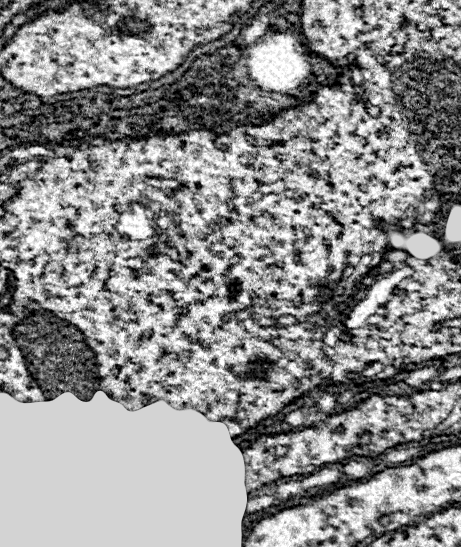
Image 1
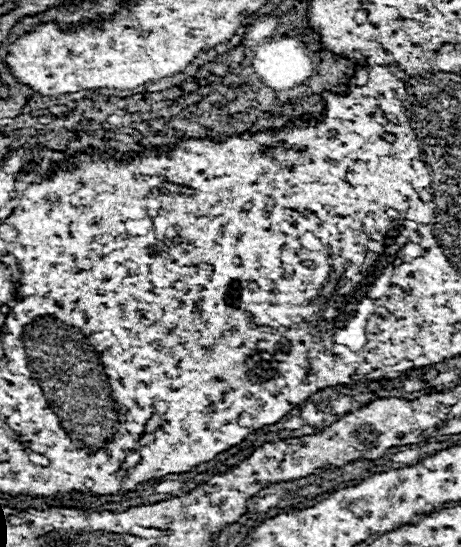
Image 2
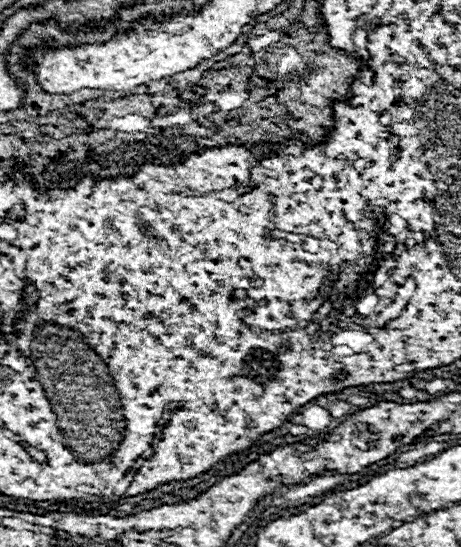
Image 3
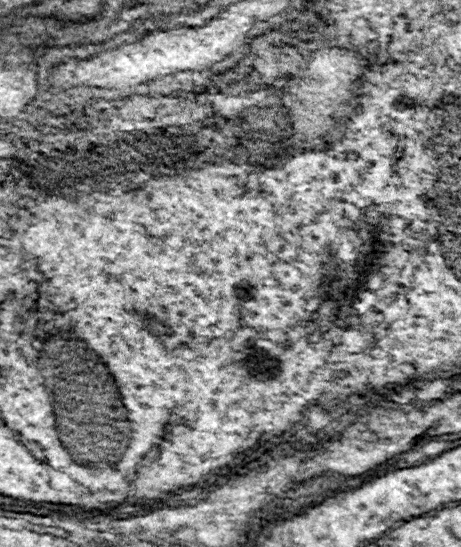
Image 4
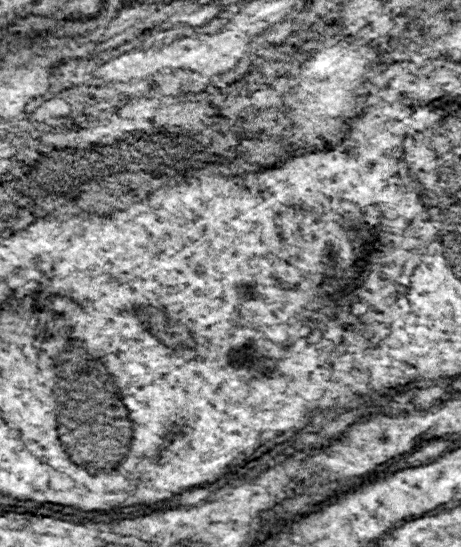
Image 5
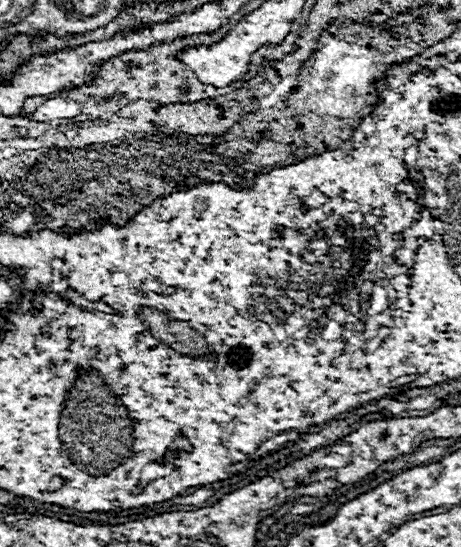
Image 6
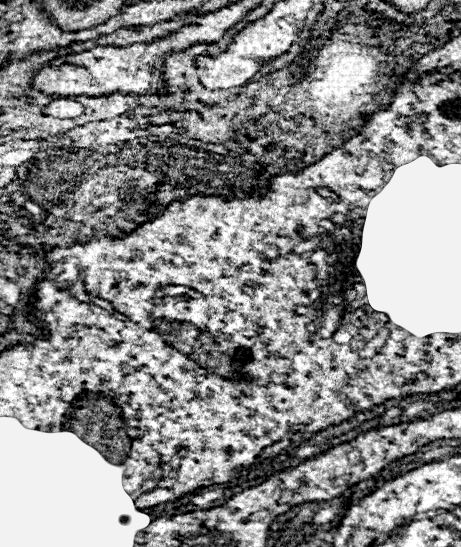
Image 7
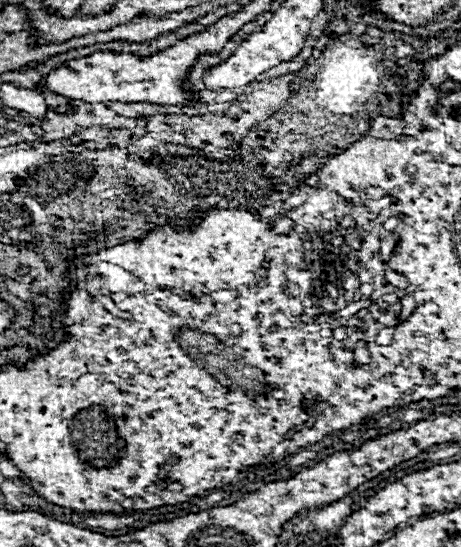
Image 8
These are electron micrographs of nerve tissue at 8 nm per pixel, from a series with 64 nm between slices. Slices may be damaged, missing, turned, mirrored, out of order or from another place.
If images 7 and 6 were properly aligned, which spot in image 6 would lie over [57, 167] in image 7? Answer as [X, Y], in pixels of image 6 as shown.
[57, 167]

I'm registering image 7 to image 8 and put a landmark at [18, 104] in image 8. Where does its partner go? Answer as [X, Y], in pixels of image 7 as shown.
[18, 104]

